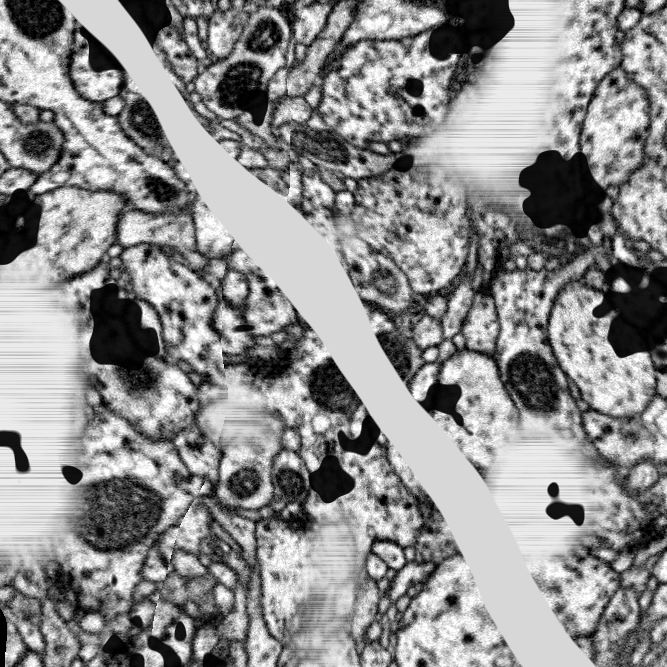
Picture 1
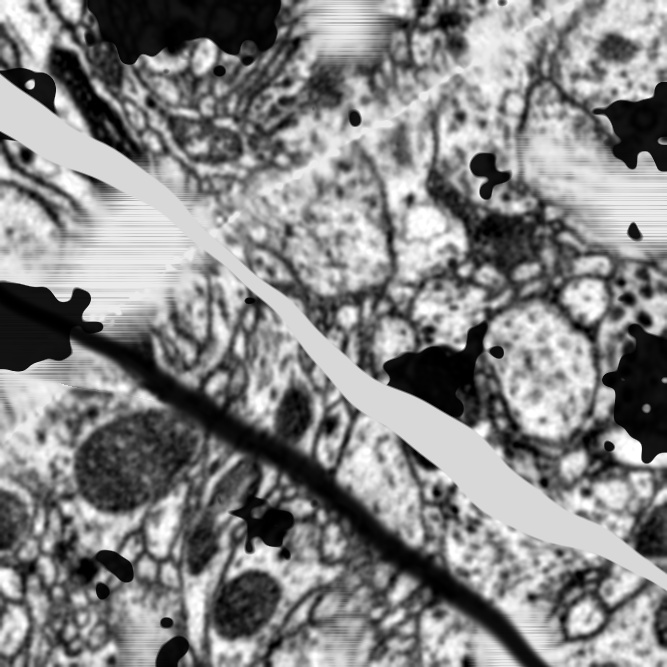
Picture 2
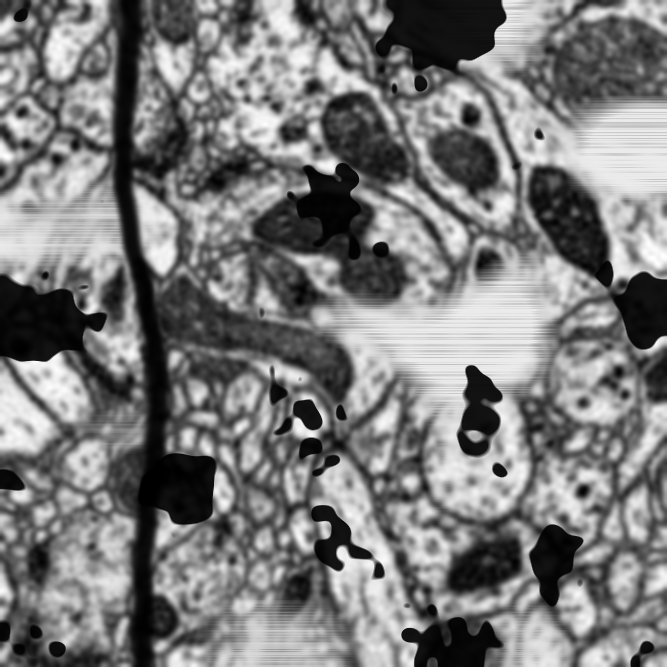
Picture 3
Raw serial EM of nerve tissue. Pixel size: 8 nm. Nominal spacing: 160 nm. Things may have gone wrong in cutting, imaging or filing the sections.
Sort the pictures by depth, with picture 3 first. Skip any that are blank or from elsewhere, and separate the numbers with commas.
3, 2, 1

